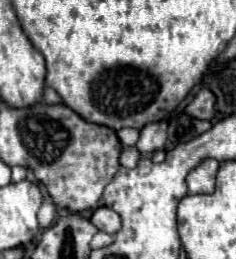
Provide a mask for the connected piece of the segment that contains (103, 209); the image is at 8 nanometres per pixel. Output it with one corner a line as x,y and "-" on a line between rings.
107,205
95,207
93,213
91,213
91,221
93,221
93,225
95,225
97,229
107,231
107,233
111,233
111,235
121,229
121,219
119,219
119,215
117,215
111,207
107,207

